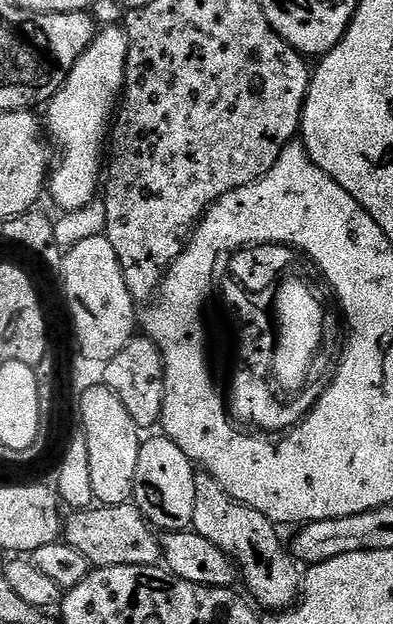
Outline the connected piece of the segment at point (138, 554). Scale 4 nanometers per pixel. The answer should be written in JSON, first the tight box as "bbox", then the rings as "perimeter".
{"bbox":[64,501,163,567],"perimeter":[[[133,501],[115,506],[98,504],[69,516],[71,518],[67,517],[64,522],[64,540],[72,548],[76,548],[76,552],[87,557],[91,567],[156,566],[163,561],[159,535]]]}

